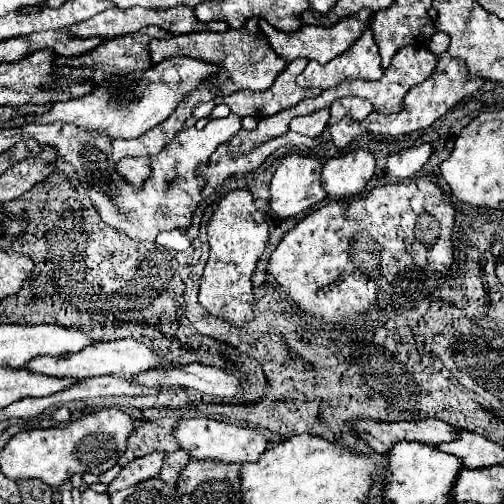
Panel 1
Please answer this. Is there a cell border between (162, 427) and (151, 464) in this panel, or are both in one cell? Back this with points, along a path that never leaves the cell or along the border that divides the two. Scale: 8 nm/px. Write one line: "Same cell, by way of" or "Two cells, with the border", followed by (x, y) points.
Two cells, with the border (123, 467), (125, 466), (125, 464), (132, 462), (135, 458), (142, 458), (143, 456), (147, 456), (147, 454), (152, 454), (155, 452), (165, 453)

